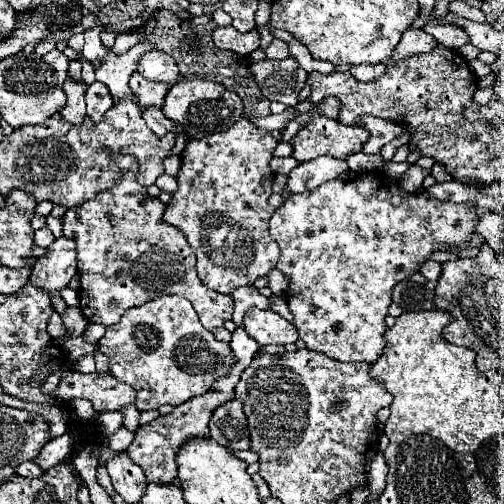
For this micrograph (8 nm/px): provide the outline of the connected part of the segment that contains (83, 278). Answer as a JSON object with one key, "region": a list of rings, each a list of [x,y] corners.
{"region":[[[106,148],[106,152],[122,170],[120,180],[106,192],[100,192],[98,196],[88,200],[86,204],[82,204],[78,208],[68,208],[66,214],[62,216],[64,236],[70,236],[76,242],[76,254],[78,254],[76,258],[78,258],[78,274],[80,274],[78,298],[80,298],[82,314],[86,316],[88,322],[112,326],[122,318],[122,314],[128,308],[142,306],[144,302],[156,300],[158,296],[178,294],[192,302],[192,306],[198,312],[200,322],[206,330],[212,332],[214,328],[222,326],[226,320],[232,318],[232,312],[234,312],[232,296],[224,296],[224,294],[204,288],[204,284],[200,282],[198,272],[196,272],[196,254],[192,252],[184,234],[178,228],[174,228],[172,224],[164,222],[162,214],[164,214],[166,206],[158,198],[148,196],[146,188],[136,182],[138,160],[130,154],[110,152],[108,148]]]}

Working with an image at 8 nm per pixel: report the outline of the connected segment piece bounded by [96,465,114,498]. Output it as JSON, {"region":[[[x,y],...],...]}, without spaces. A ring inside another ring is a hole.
{"region":[[[99,465],[97,467],[96,477],[98,483],[106,490],[107,494],[112,497],[112,492],[114,492],[114,488],[111,482],[111,479],[108,475],[107,469],[104,465]]]}

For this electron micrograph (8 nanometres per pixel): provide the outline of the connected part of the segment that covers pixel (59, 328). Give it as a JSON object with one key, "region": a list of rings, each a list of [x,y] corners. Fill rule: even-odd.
{"region":[[[54,310],[52,314],[50,314],[50,318],[48,318],[48,334],[52,336],[52,338],[60,338],[60,336],[64,336],[64,324],[62,324],[62,318],[60,318],[60,314]]]}

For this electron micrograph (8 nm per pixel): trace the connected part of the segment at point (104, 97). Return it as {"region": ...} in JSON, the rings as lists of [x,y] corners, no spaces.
{"region":[[[92,82],[88,86],[86,92],[86,104],[88,104],[88,116],[92,116],[92,120],[100,120],[104,116],[104,112],[110,108],[110,104],[114,104],[114,98],[110,96],[106,84],[102,82]]]}

